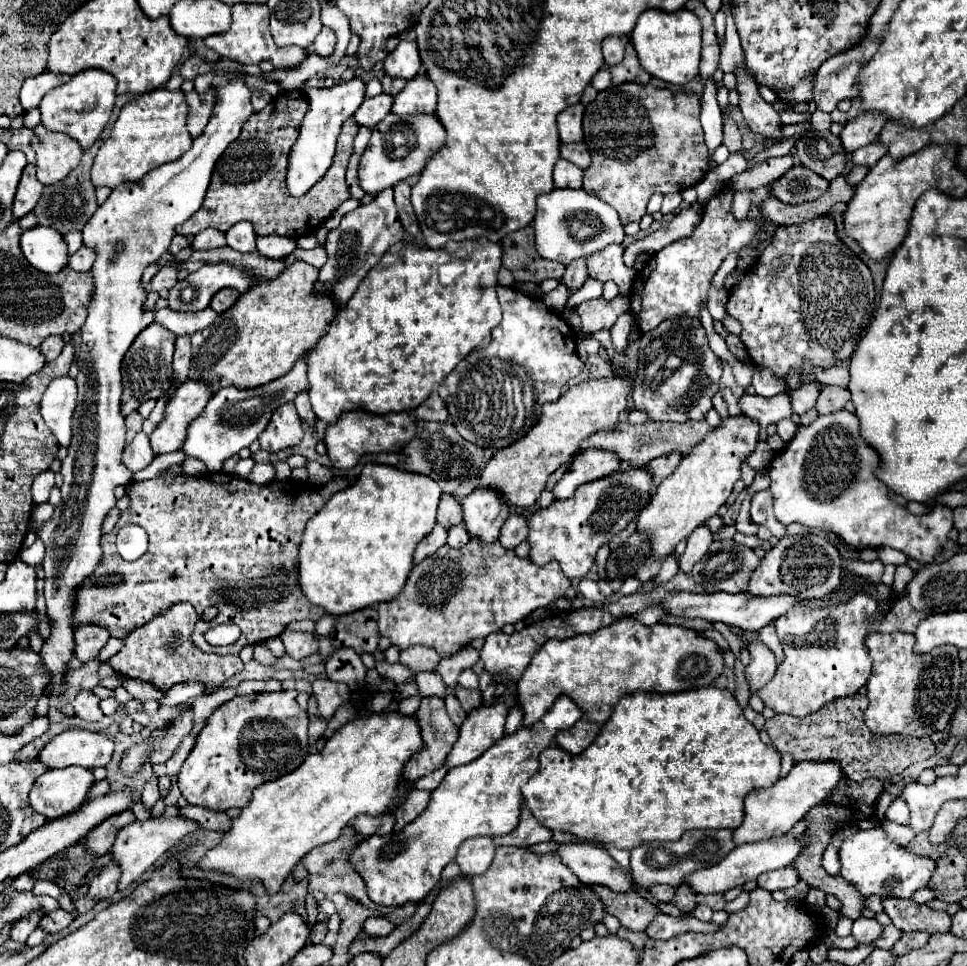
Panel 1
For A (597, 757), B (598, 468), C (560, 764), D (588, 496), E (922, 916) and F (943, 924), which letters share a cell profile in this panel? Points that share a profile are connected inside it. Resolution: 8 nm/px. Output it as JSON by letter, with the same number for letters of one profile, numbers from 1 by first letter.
{"A":1,"B":2,"C":1,"D":3,"E":4,"F":4}

